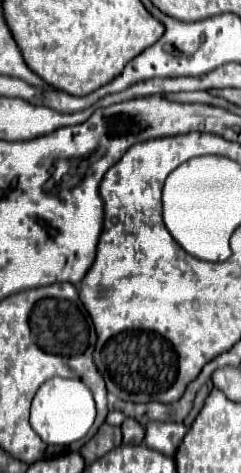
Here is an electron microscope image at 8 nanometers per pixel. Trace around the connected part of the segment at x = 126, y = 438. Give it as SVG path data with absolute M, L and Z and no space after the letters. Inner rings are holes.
M125 419L123 425L123 443L125 445L141 445L145 437L145 427L135 419Z

